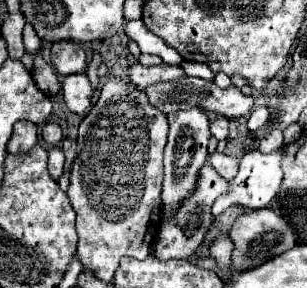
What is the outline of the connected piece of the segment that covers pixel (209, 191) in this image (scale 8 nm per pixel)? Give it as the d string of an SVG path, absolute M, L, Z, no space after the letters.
M204 164L200 168L200 174L198 174L198 184L194 188L194 192L190 196L186 196L184 200L180 200L176 212L172 212L170 218L166 218L160 226L160 232L152 244L152 254L158 258L158 260L170 260L170 258L190 258L192 254L196 254L200 242L204 240L204 234L206 230L210 228L212 224L212 204L218 196L222 194L228 194L230 190L230 182L224 180L214 168L212 164Z

